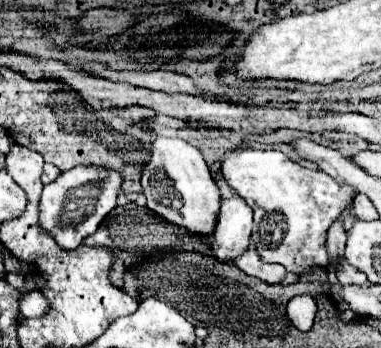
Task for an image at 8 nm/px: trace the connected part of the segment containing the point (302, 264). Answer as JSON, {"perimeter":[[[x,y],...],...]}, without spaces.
{"perimeter":[[[237,148],[233,152],[227,152],[225,162],[221,166],[221,174],[227,180],[227,184],[247,202],[247,206],[255,214],[251,240],[263,262],[281,264],[297,276],[329,266],[329,254],[325,246],[327,230],[341,216],[347,204],[355,198],[357,190],[353,186],[335,182],[329,174],[323,174],[323,170],[303,168],[297,162],[291,162],[283,152],[277,152],[277,150],[239,150]]]}

